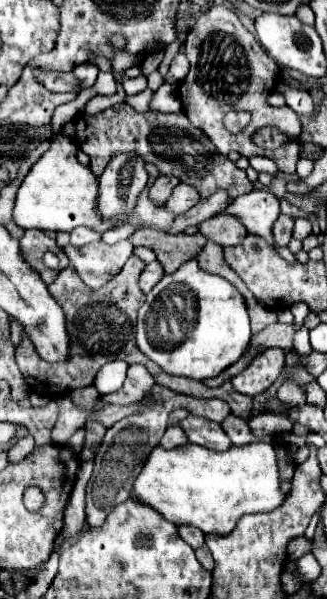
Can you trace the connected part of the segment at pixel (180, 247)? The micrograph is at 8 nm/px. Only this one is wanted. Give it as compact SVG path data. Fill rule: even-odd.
M139 229L129 241L135 247L137 245L145 245L145 247L149 247L153 251L155 251L155 245L161 247L159 251L163 251L165 257L171 257L169 267L163 265L165 273L173 273L185 261L195 259L201 253L201 249L205 247L205 243L207 243L207 239L201 233L195 233L195 235L187 235L187 233L171 235L171 233L157 231L157 229Z

